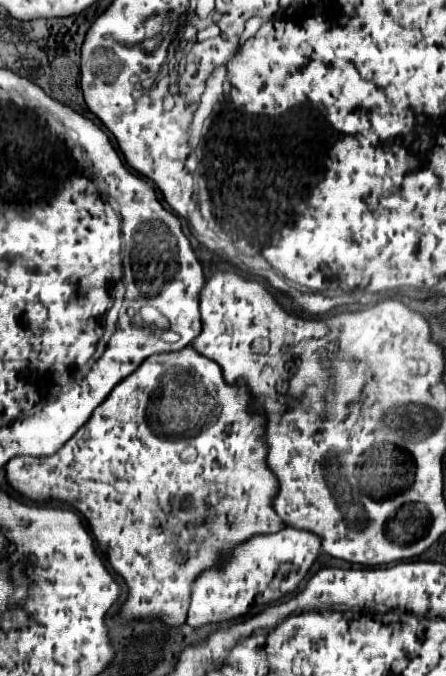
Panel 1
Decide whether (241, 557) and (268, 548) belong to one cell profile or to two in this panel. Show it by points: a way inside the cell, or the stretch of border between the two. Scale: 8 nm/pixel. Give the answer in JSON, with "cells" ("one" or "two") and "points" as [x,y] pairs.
{"cells":"one","points":[[255,553]]}

